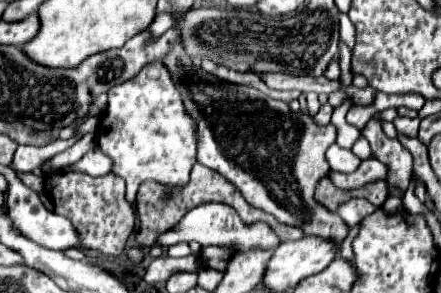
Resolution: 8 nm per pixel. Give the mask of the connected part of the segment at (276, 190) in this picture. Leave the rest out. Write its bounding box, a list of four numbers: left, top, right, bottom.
[162,43,348,245]

